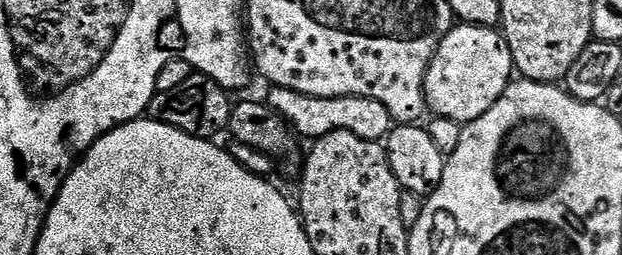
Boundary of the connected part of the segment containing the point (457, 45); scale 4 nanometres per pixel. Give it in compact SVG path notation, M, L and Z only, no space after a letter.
M453 24L449 33L440 41L434 59L426 71L424 94L428 104L427 112L432 117L454 119L458 124L465 126L468 122L486 115L486 111L490 111L490 107L494 107L494 103L498 103L498 99L504 94L506 87L512 84L513 80L514 66L510 47L499 28L487 29L481 25Z

